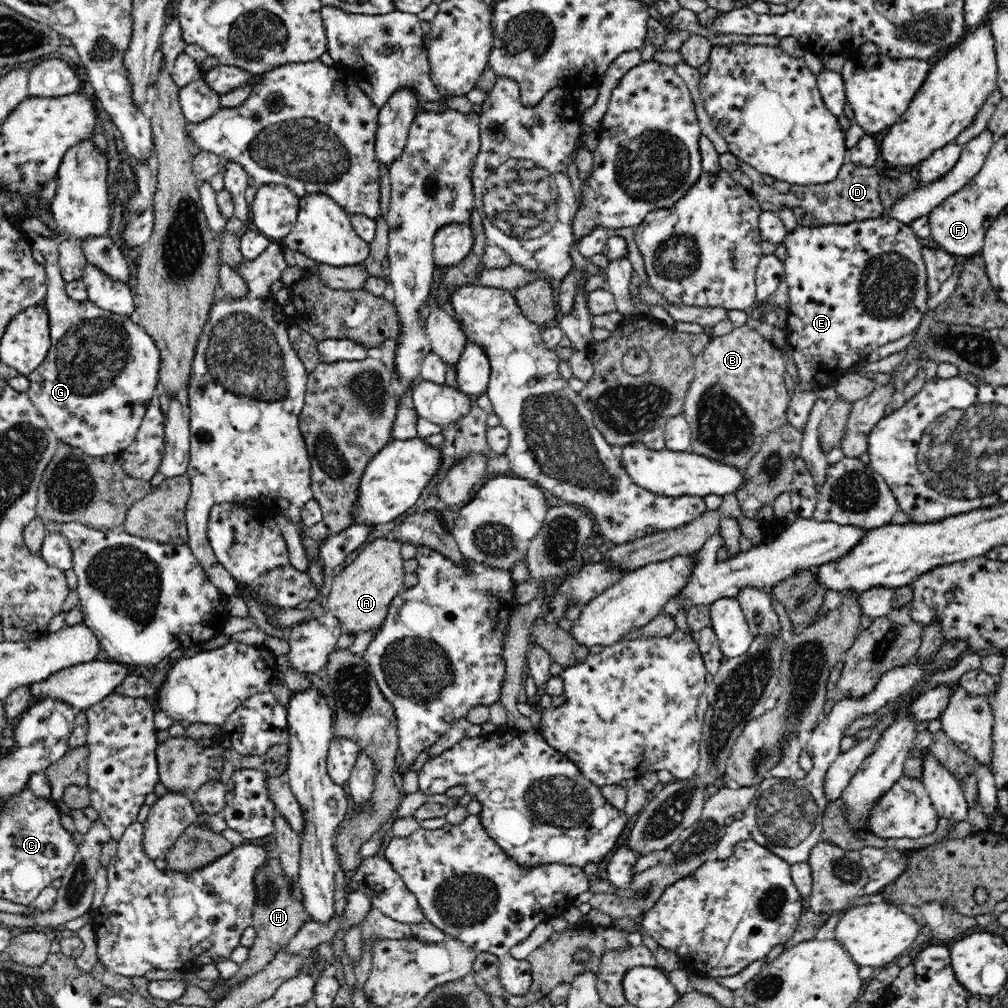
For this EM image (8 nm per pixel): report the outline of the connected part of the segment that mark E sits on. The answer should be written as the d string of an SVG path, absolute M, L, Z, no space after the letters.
M884 216L816 228L798 226L794 232L787 234L783 280L789 286L790 304L784 331L785 344L791 353L798 379L794 380L792 389L787 390L787 424L804 432L821 388L834 384L859 364L865 364L876 348L916 331L928 308L930 296L926 287L926 261L921 253L923 246L918 240L911 226Z

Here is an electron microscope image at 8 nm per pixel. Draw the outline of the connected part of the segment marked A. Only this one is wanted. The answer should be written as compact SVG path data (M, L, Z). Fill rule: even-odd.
M392 536L378 537L364 546L364 549L332 579L328 596L328 608L346 631L353 635L360 631L380 628L386 620L394 596L404 592L404 558L400 548L402 541Z

